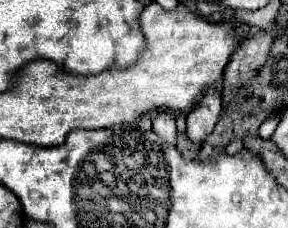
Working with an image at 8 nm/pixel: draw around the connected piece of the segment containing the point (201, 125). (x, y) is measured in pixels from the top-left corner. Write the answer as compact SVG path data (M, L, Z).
M211 88L201 102L187 114L187 136L193 142L203 142L213 132L221 114L221 90Z

